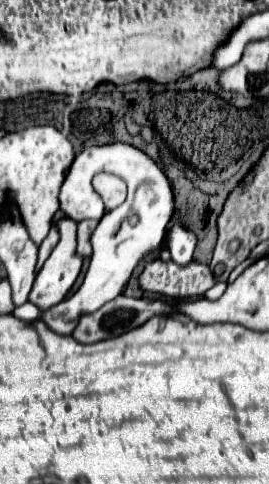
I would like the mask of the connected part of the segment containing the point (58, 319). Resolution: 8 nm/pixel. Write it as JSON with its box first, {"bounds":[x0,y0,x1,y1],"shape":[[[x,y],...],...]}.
{"bounds":[41,143,175,335],"shape":[[[111,143],[111,145],[83,149],[75,157],[73,165],[69,167],[59,191],[61,211],[67,217],[71,217],[75,221],[91,219],[89,217],[91,209],[97,209],[97,205],[103,205],[101,197],[97,195],[97,191],[91,185],[93,175],[97,175],[99,171],[121,177],[129,187],[129,195],[121,207],[105,213],[101,223],[93,231],[93,235],[91,235],[91,243],[93,243],[91,269],[87,271],[85,281],[77,289],[77,293],[73,293],[69,299],[65,299],[59,305],[51,306],[45,313],[41,311],[41,319],[59,335],[71,335],[73,329],[77,327],[77,321],[81,315],[97,311],[101,305],[115,299],[123,291],[133,269],[149,253],[159,249],[159,245],[163,243],[167,223],[171,221],[173,211],[175,211],[173,189],[171,189],[167,175],[161,171],[161,167],[133,145]]]}

